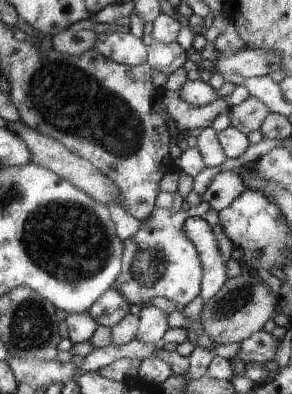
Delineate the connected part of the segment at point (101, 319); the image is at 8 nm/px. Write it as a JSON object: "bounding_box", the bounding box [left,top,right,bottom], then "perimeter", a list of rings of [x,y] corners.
{"bounding_box":[87,201,234,329],"perimeter":[[[202,201],[198,206],[190,207],[189,210],[179,210],[171,213],[170,209],[153,208],[151,218],[141,221],[141,229],[129,240],[123,242],[122,270],[117,278],[117,290],[113,287],[107,290],[87,310],[89,316],[98,325],[108,326],[110,329],[123,319],[125,314],[117,314],[117,300],[121,298],[128,305],[132,303],[147,302],[151,298],[163,297],[173,301],[177,309],[183,309],[189,305],[201,293],[201,280],[203,266],[197,253],[195,244],[187,238],[183,230],[185,220],[190,217],[202,218],[213,228],[213,234],[217,240],[219,251],[224,262],[232,257],[234,245],[223,232],[219,224],[219,214],[213,211],[209,204]]]}

